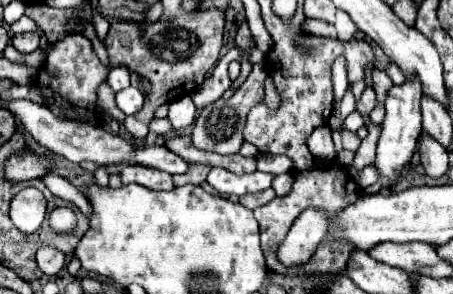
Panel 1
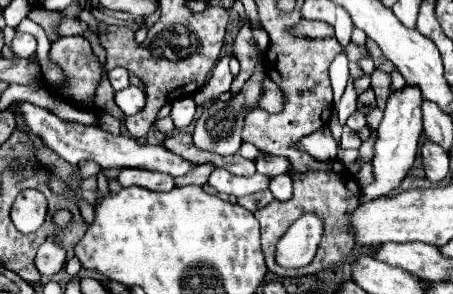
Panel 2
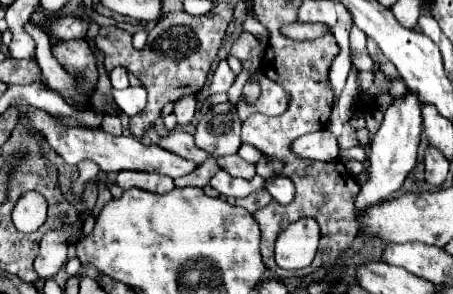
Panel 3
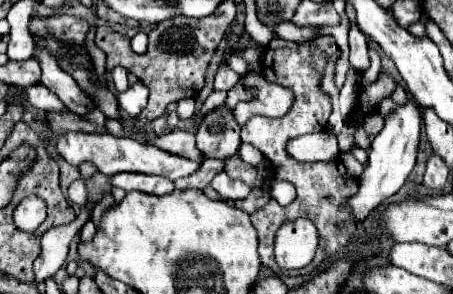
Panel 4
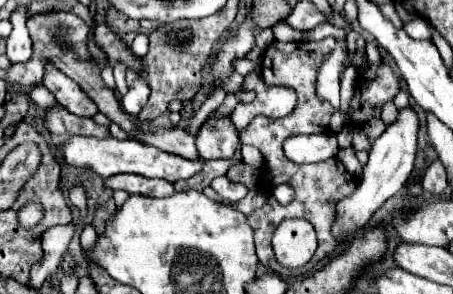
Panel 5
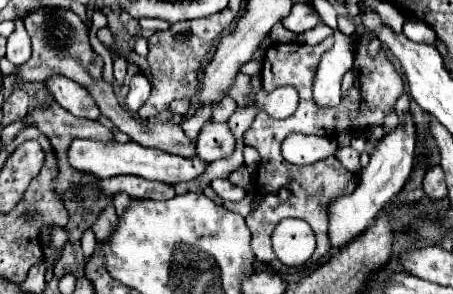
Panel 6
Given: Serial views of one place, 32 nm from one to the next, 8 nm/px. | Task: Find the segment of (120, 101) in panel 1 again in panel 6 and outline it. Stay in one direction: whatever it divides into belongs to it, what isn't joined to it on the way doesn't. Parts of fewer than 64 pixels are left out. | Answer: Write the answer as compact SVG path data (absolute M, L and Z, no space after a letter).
M140 72L140 74L136 74L136 76L132 78L132 82L130 82L130 92L128 92L128 96L124 98L126 110L132 112L132 114L136 114L136 112L144 106L144 102L148 100L148 96L150 96L150 84L148 84L148 78Z

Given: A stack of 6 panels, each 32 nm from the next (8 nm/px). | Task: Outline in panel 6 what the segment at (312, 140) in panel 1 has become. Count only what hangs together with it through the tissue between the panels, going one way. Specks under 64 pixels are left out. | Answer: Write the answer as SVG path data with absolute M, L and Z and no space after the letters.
M290 134L282 142L282 154L292 164L314 164L328 156L334 156L338 144L332 136L304 136L304 134Z

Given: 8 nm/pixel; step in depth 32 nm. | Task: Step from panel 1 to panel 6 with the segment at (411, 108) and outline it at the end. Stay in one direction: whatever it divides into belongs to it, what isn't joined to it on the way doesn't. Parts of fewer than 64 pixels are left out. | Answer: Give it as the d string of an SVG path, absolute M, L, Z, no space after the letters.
M404 112L404 122L392 128L376 142L370 162L360 174L360 182L356 190L350 196L340 196L340 200L336 198L330 202L328 236L336 248L348 244L352 238L362 234L370 226L370 220L378 214L378 210L404 188L414 168L414 158L416 158L416 122L410 112Z

